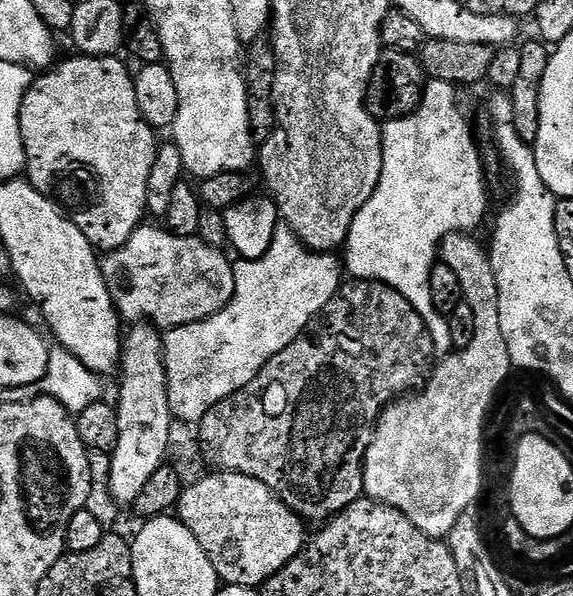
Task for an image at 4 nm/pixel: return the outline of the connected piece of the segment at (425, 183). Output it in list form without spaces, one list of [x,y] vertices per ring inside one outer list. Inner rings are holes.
[[[430,79],[426,89],[423,90],[423,102],[418,109],[414,110],[409,116],[404,118],[395,118],[392,122],[383,126],[383,167],[381,168],[381,180],[377,184],[377,188],[373,192],[373,196],[369,196],[369,200],[365,204],[365,208],[361,208],[361,212],[357,214],[351,232],[347,237],[345,253],[347,253],[347,270],[351,273],[350,277],[355,280],[366,280],[368,282],[383,282],[387,286],[391,286],[397,292],[401,292],[401,296],[405,296],[405,300],[409,300],[409,304],[413,304],[413,308],[422,316],[424,324],[427,325],[427,335],[431,337],[431,345],[434,353],[439,356],[447,356],[455,350],[453,344],[453,332],[451,331],[451,323],[446,313],[442,314],[438,310],[436,295],[431,293],[431,271],[437,265],[437,255],[440,253],[444,240],[451,234],[460,232],[475,232],[475,229],[483,222],[483,217],[487,214],[487,182],[483,179],[483,158],[479,155],[479,146],[475,143],[475,134],[471,131],[471,126],[467,123],[467,118],[463,115],[463,110],[459,107],[459,94],[454,82],[446,82],[445,80]]]

